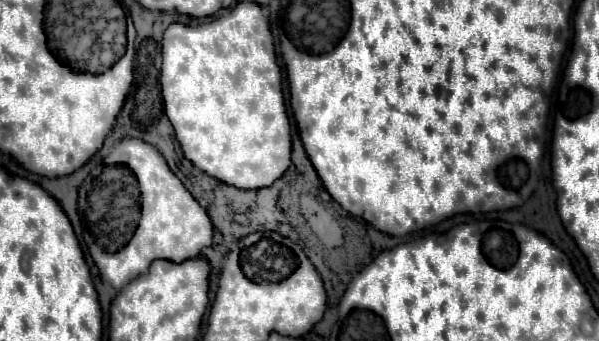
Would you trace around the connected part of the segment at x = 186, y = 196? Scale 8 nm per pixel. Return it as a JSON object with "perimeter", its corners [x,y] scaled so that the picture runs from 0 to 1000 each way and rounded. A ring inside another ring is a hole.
{"perimeter":[[[202,408],[189,431],[189,443],[175,460],[175,478],[215,484],[225,501],[235,548],[235,642],[222,701],[205,730],[199,730],[195,742],[179,742],[169,730],[149,680],[142,683],[150,748],[155,748],[155,765],[165,783],[169,812],[182,824],[192,848],[205,842],[225,806],[239,806],[239,795],[245,795],[245,783],[265,754],[299,771],[306,760],[329,754],[336,730],[352,718],[356,660],[346,619],[322,584],[322,572],[309,554],[302,525],[282,496],[275,460],[255,425],[235,408]],[[192,748],[209,748],[209,754],[192,754]]]}

